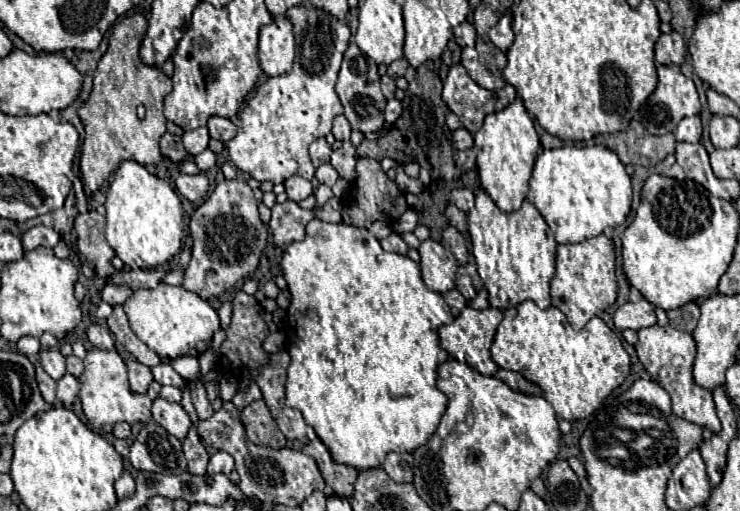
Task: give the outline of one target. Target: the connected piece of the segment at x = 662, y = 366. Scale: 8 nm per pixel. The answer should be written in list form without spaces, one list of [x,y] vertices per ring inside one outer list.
[[[649,326],[649,328],[641,328],[639,332],[639,342],[635,344],[637,356],[641,360],[641,364],[645,366],[645,370],[651,374],[651,378],[667,390],[667,394],[671,396],[671,404],[673,404],[673,412],[693,424],[699,424],[701,428],[711,430],[713,434],[721,432],[721,422],[715,414],[715,404],[713,404],[713,396],[709,390],[701,388],[695,384],[693,380],[693,360],[695,360],[695,340],[691,334],[675,330],[671,326]]]

